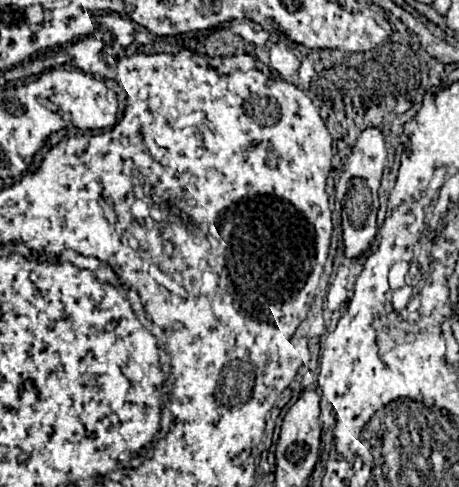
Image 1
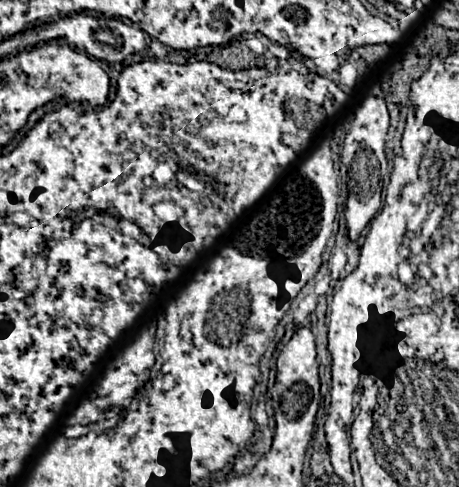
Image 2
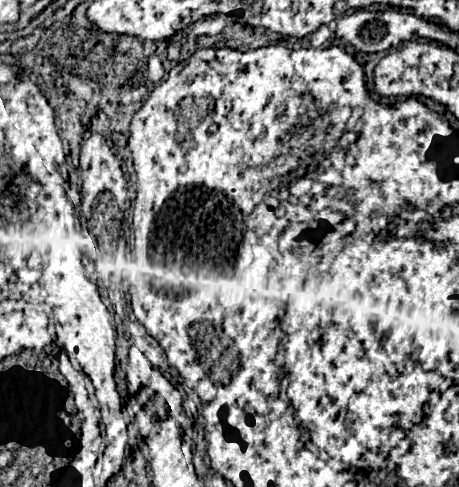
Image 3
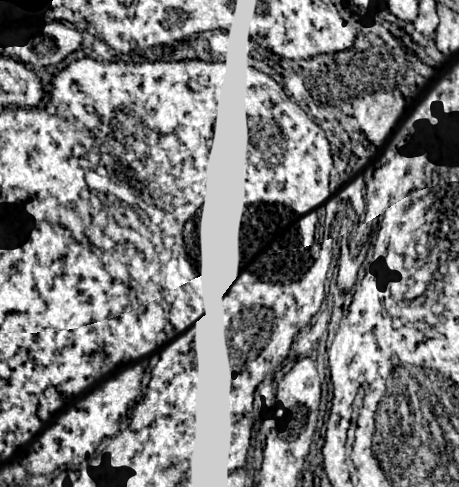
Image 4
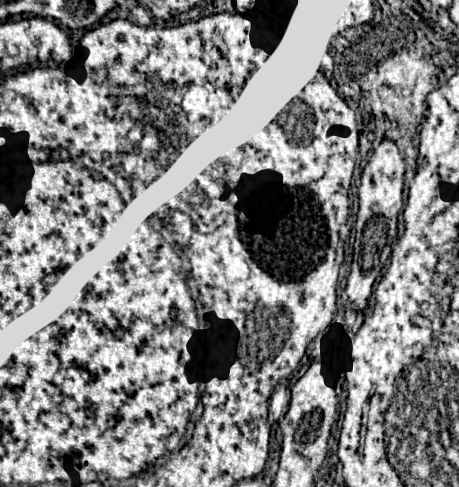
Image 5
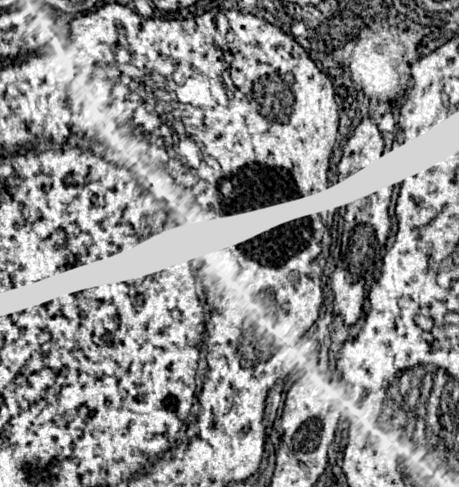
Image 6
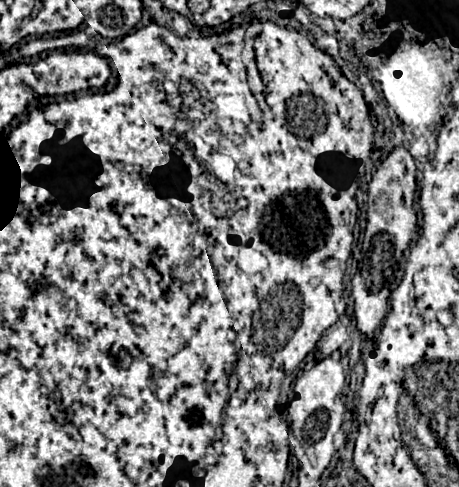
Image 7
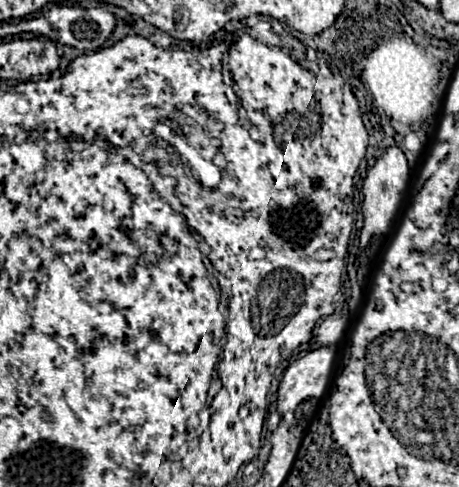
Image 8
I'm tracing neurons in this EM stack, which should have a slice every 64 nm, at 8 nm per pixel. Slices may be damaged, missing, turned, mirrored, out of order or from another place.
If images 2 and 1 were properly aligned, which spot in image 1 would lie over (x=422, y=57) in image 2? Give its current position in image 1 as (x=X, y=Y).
(x=414, y=92)

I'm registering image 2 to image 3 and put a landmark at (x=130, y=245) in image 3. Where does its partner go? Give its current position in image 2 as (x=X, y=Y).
(x=338, y=207)

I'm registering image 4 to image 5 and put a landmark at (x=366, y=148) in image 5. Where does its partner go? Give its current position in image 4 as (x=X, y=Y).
(x=343, y=168)

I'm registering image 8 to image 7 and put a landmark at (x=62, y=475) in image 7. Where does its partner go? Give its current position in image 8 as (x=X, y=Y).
(x=38, y=464)

